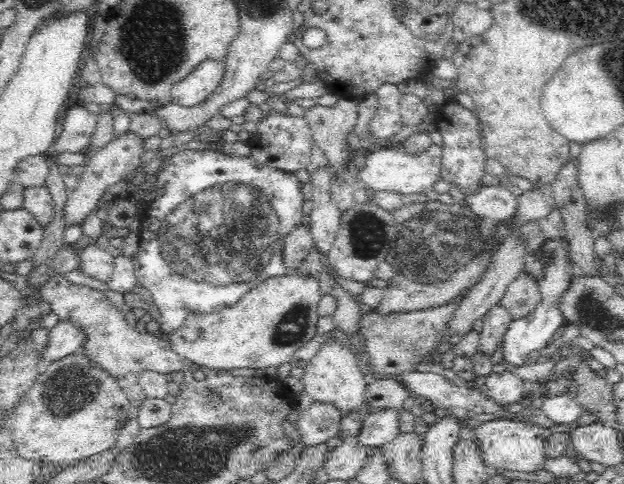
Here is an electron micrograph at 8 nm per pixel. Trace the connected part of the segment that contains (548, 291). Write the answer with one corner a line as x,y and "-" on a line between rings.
557,237
545,240
544,245
536,253
532,252
530,254
532,259
523,267
523,272
527,273
538,287
541,300
527,316
513,320
503,335
503,357
516,367
519,367
523,362
527,353
532,353
532,351
540,349
542,346
547,346
556,329
566,323
564,314
560,310
560,299
570,289
577,269
572,258
570,258
569,242
567,240

